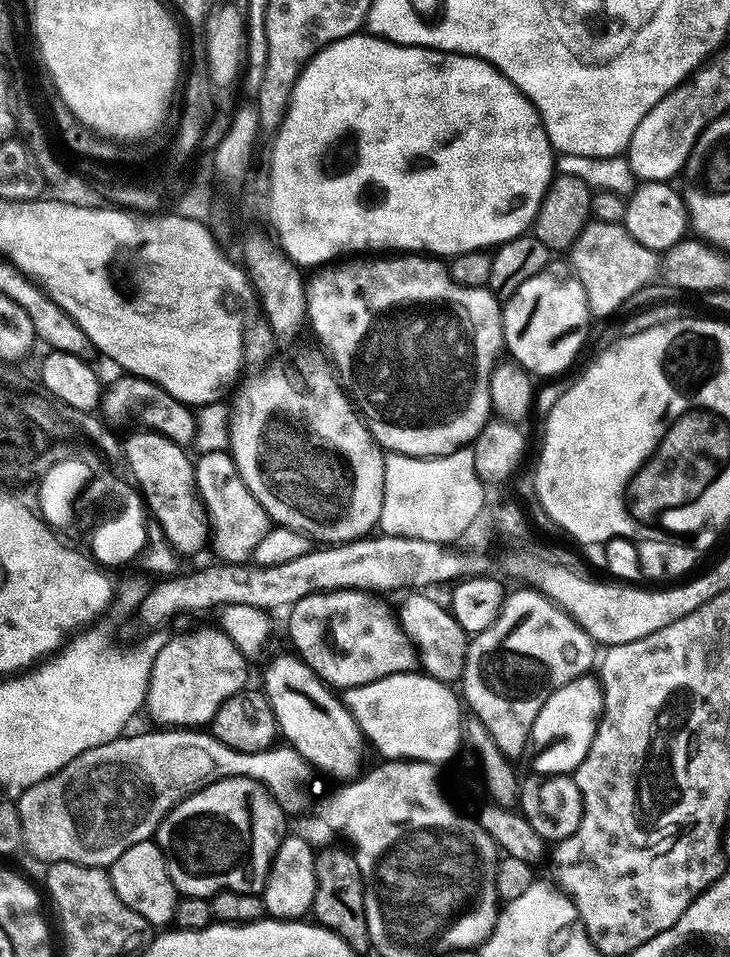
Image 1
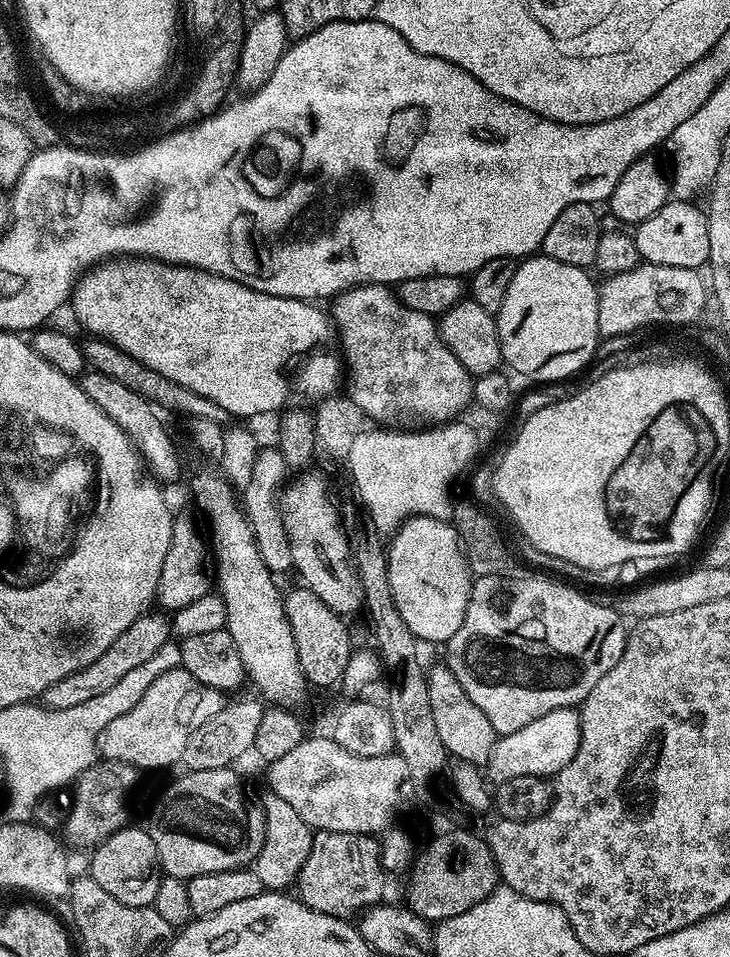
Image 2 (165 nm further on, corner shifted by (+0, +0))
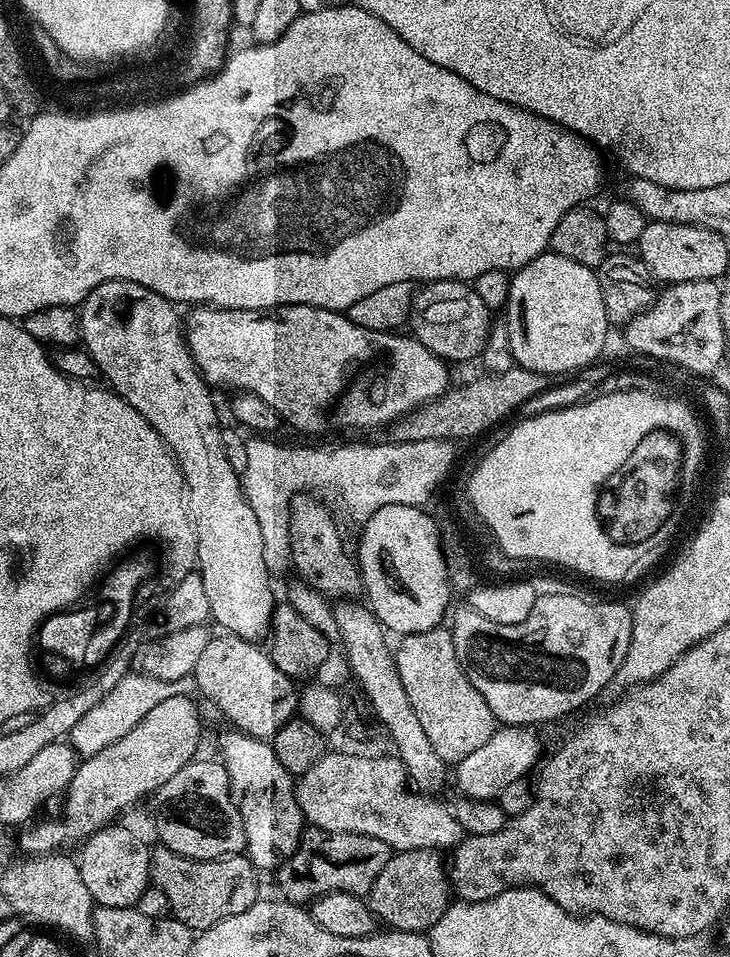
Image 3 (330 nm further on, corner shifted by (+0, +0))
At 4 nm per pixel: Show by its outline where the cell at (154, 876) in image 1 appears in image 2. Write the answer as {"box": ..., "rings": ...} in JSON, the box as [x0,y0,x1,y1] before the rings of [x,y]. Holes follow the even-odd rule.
{"box":[90,826,162,907],"rings":[[[125,826],[96,845],[92,856],[90,875],[102,890],[107,890],[118,902],[126,902],[126,906],[149,907],[154,902],[154,894],[158,894],[158,886],[162,879],[162,869],[158,850],[154,846],[154,838],[150,838],[147,827],[132,828]]]}

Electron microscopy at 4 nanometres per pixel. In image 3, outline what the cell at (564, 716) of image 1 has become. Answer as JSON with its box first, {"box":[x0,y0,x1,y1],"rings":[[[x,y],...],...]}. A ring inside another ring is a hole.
{"box":[455,726,540,801],"rings":[[[500,726],[478,750],[473,750],[467,758],[462,758],[455,765],[456,784],[460,787],[459,795],[474,801],[495,801],[510,782],[525,779],[528,771],[537,767],[540,756],[540,740],[528,726]]]}

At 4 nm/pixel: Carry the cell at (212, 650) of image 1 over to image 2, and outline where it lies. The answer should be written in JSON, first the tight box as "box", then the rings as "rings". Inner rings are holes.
{"box":[96,666,225,768],"rings":[[[174,666],[166,674],[154,678],[150,690],[146,690],[146,694],[138,698],[135,706],[126,714],[118,714],[118,718],[114,718],[114,722],[110,722],[110,726],[102,730],[96,743],[99,755],[106,760],[121,760],[133,766],[141,764],[144,768],[166,768],[170,764],[179,765],[191,734],[202,722],[213,718],[214,714],[222,710],[225,703],[225,693],[198,682],[198,678],[194,678],[194,674],[187,672],[183,666]]]}

